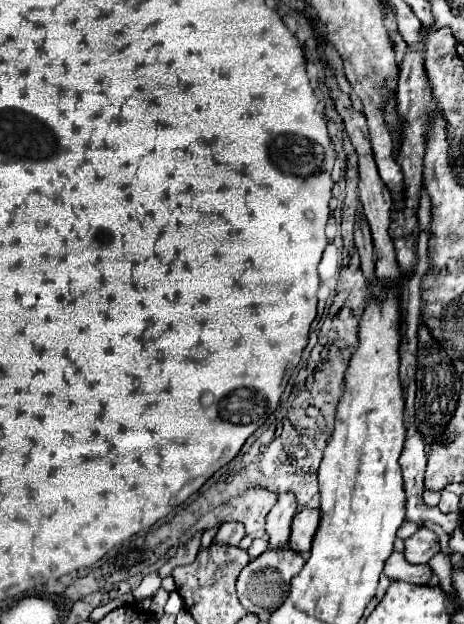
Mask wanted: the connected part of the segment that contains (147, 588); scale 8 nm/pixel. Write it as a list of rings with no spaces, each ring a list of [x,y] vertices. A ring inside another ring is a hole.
[[[148,574],[148,576],[144,576],[144,580],[140,582],[140,586],[132,590],[134,602],[140,602],[140,600],[144,600],[144,598],[152,598],[158,588],[160,588],[160,578],[158,578],[158,574]]]

